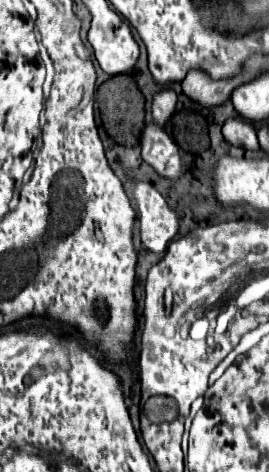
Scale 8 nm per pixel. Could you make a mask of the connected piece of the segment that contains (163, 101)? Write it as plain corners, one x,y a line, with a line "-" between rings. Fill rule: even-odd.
162,90
162,92
158,92
154,96
152,116
154,116
154,122
158,126
164,126
172,118
172,114
176,110
176,102
178,102
178,98
176,98
176,94
172,90

